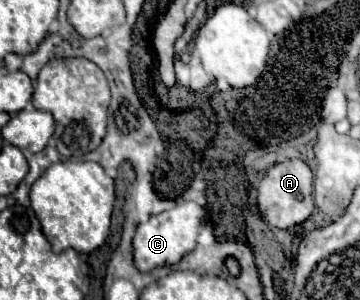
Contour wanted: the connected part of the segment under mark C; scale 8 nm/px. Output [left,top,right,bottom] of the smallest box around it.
[132,201,204,273]

